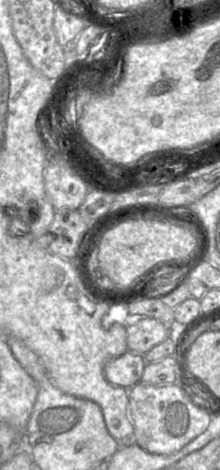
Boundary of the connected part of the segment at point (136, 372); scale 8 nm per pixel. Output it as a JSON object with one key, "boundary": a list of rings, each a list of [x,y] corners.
{"boundary":[[[127,351],[106,363],[104,376],[111,384],[129,389],[141,381],[146,363],[145,353]]]}

